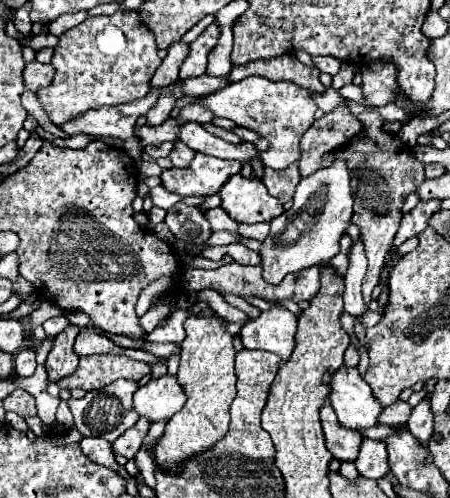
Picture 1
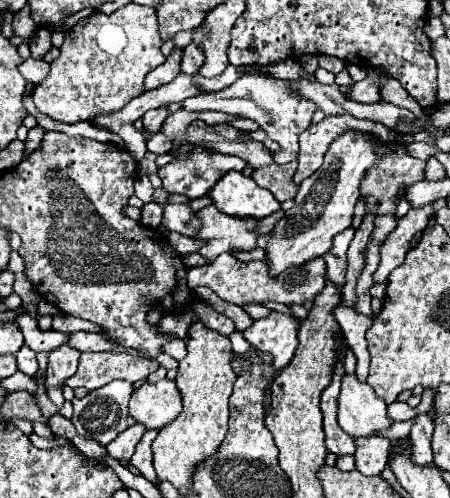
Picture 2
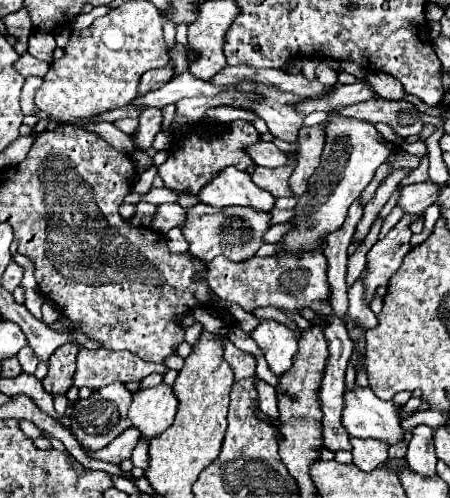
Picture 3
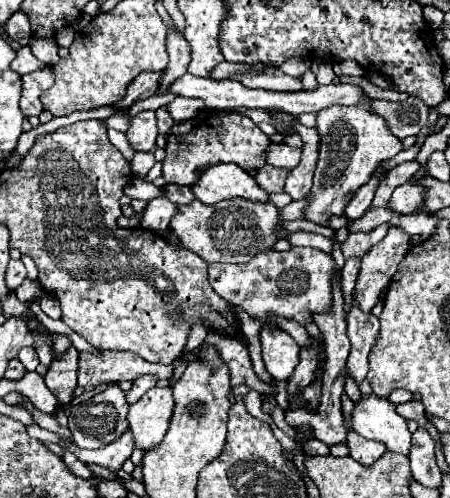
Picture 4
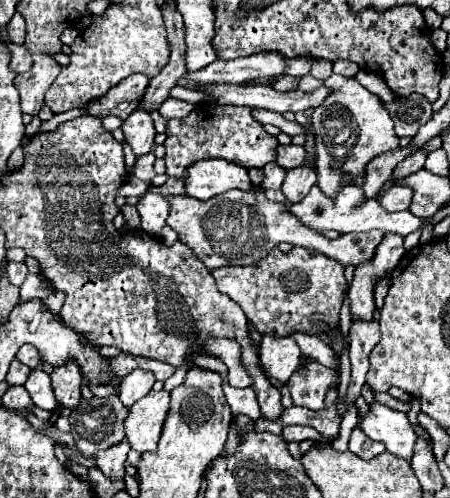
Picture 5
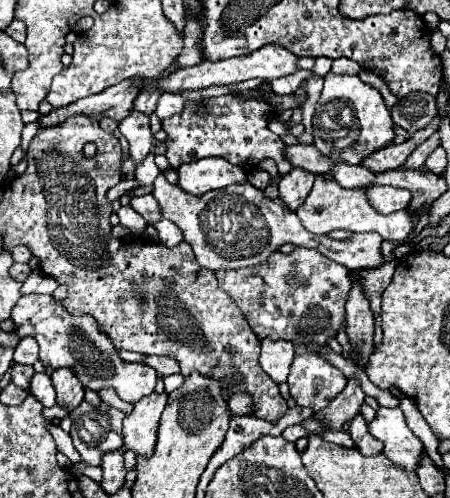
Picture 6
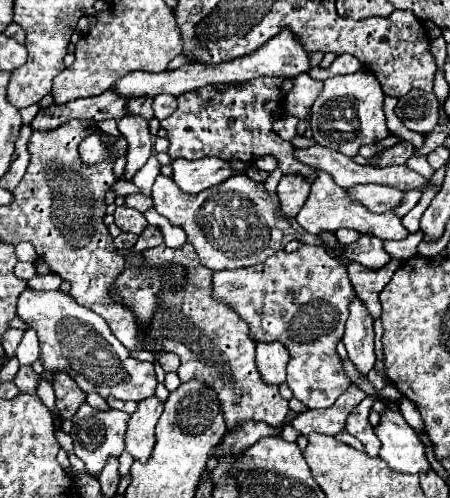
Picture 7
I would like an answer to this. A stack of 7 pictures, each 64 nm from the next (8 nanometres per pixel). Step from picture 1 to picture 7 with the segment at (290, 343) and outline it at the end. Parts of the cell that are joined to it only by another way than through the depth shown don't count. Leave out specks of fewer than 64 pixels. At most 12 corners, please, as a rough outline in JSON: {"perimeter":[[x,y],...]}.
{"perimeter":[[256,344],[256,366],[266,384],[286,380],[288,350]]}

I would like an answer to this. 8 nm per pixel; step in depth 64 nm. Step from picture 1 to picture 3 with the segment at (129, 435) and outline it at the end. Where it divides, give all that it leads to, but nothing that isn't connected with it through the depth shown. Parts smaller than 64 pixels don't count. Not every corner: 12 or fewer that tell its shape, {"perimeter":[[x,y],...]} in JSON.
{"perimeter":[[128,428],[108,446],[86,452],[94,460],[120,464],[130,458],[140,432]]}

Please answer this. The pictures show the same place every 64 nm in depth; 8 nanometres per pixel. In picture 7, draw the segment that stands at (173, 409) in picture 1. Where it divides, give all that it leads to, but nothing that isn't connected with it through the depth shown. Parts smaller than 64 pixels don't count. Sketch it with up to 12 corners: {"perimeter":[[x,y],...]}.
{"perimeter":[[156,396],[138,402],[128,420],[126,452],[148,462],[162,414]]}

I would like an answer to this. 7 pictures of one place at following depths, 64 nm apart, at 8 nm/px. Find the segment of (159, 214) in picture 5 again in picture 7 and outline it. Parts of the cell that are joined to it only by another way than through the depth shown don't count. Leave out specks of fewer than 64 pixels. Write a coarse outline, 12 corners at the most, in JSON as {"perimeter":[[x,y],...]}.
{"perimeter":[[138,192],[128,194],[124,204],[144,212],[152,200]]}

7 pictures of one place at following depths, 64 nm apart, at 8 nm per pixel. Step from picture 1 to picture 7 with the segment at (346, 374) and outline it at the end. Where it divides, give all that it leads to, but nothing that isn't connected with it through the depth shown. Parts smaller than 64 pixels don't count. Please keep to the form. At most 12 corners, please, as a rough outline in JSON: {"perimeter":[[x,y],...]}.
{"perimeter":[[390,408],[374,428],[380,458],[396,472],[424,474],[418,434]]}

